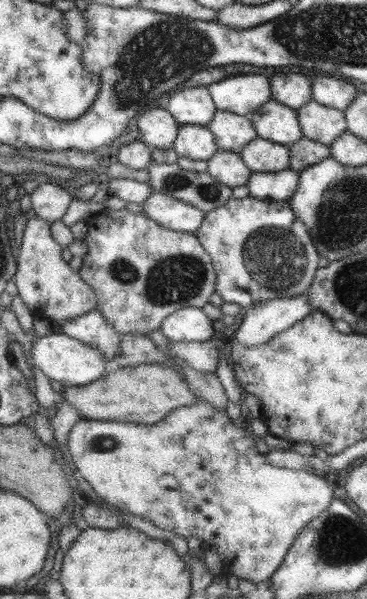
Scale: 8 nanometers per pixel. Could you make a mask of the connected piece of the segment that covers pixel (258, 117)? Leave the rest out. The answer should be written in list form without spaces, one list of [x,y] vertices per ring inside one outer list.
[[[272,99],[257,107],[250,118],[257,136],[266,141],[288,146],[303,136],[297,111]]]

